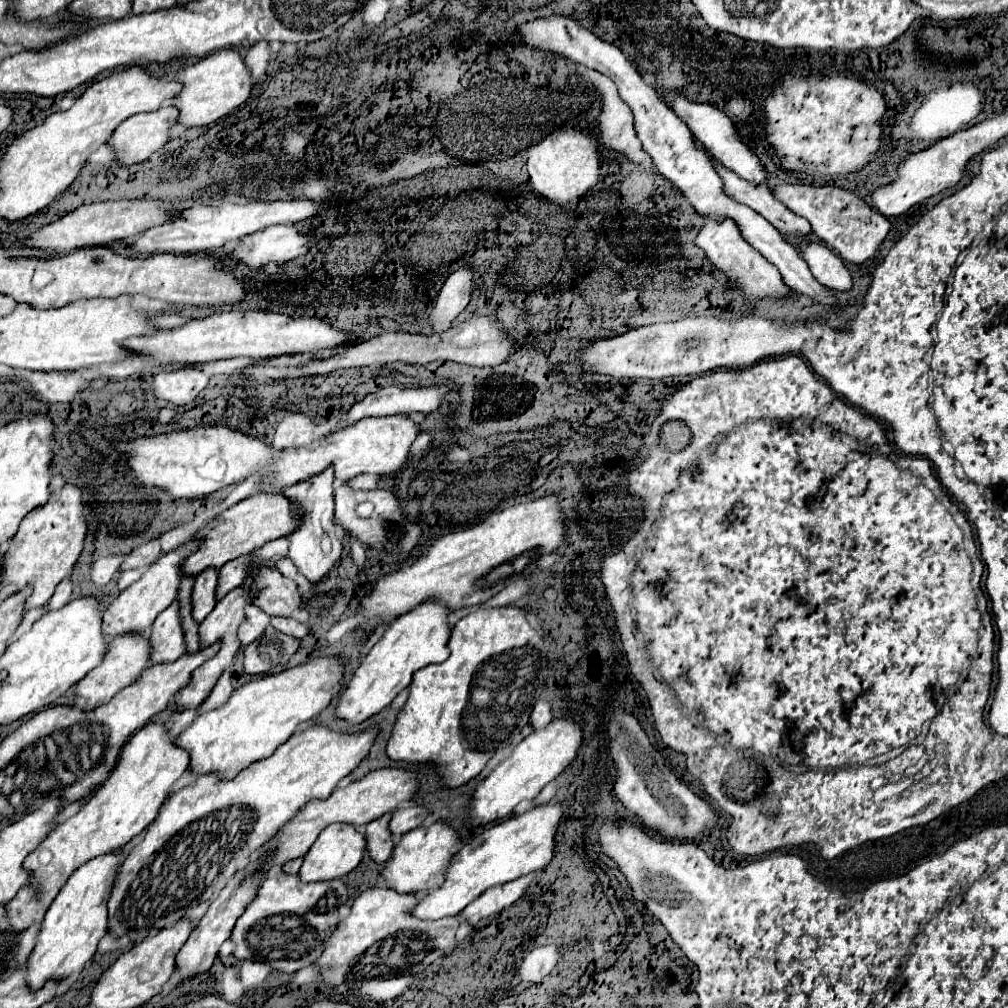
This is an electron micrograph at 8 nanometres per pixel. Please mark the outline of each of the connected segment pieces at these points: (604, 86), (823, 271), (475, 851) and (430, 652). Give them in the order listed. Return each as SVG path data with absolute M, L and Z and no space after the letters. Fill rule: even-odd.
M579 65L579 71L587 79L591 79L591 83L595 83L595 89L603 95L603 111L599 115L599 139L611 149L627 155L627 159L655 171L651 157L643 151L635 135L631 109L627 107L627 103L623 103L623 99L619 99L615 83L611 83L611 79L605 79L605 75L599 75L597 71L587 71L587 67L583 65Z
M803 241L801 255L821 285L835 289L839 293L845 293L853 287L853 279L845 267L845 263L825 245Z
M555 803L543 807L531 807L523 815L515 819L503 819L497 825L491 825L483 833L477 833L471 841L467 841L451 859L445 869L445 881L435 891L427 893L419 899L419 903L411 909L411 915L417 919L443 919L457 915L475 895L481 895L493 885L503 885L507 881L519 879L531 871L543 869L553 857L557 823L561 821L561 807Z
M423 603L415 611L395 619L355 669L349 685L339 697L335 717L351 725L359 725L391 705L391 701L411 683L415 671L431 663L443 663L449 653L447 641L451 635L447 617L449 613L443 603Z

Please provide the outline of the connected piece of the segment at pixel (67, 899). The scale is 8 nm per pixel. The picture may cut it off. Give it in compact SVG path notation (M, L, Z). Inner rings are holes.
M127 847L115 855L91 859L91 863L79 867L79 871L75 871L75 875L71 875L71 879L63 885L41 923L35 941L37 945L27 959L25 985L31 991L41 989L51 979L63 981L73 973L79 973L93 957L99 939L107 933L107 891L111 889L111 879L115 879L115 867L119 867L125 857Z

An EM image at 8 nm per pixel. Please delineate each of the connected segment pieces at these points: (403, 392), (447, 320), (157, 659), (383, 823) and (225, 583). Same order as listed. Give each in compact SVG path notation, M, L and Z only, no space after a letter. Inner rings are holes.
M445 385L441 387L415 387L415 389L401 389L401 387L383 387L377 393L367 395L359 403L355 403L349 413L347 421L339 427L355 423L363 417L373 415L397 415L397 413L431 413L439 407L441 399L449 393Z
M463 267L455 271L443 285L437 303L429 315L429 325L435 335L449 331L461 311L467 307L473 289L473 271L471 267Z
M171 603L153 623L149 631L151 657L149 665L171 663L183 655L183 631L179 627L179 607Z
M385 813L383 817L367 823L367 827L365 827L367 853L379 865L383 865L391 857L391 851L395 845L391 839L391 833L387 831L387 819L389 819L389 815Z
M237 557L219 569L219 581L217 581L217 589L215 589L217 601L247 579L249 567L251 567L251 557Z

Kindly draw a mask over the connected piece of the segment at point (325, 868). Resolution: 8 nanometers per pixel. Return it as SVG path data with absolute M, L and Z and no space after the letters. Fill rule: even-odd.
M341 823L329 825L321 831L321 835L317 837L317 841L309 849L309 853L303 857L303 865L299 869L299 879L303 883L339 879L359 865L359 861L363 859L363 853L365 853L365 841L363 841L363 833L357 827L341 825Z

